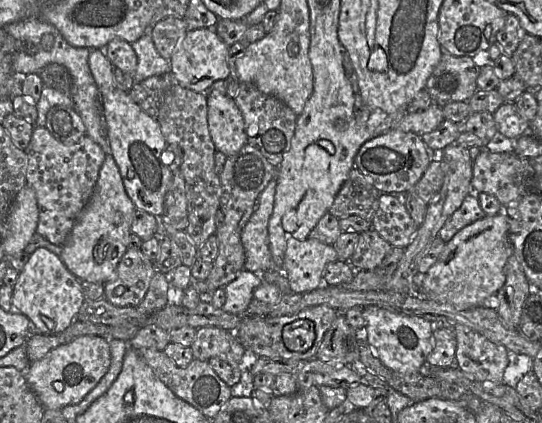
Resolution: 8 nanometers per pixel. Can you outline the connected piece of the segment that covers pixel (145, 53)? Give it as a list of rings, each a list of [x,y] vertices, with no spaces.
[[[149,32],[131,45],[138,59],[136,70],[133,73],[134,83],[141,83],[150,76],[170,75],[170,61],[157,52]]]

